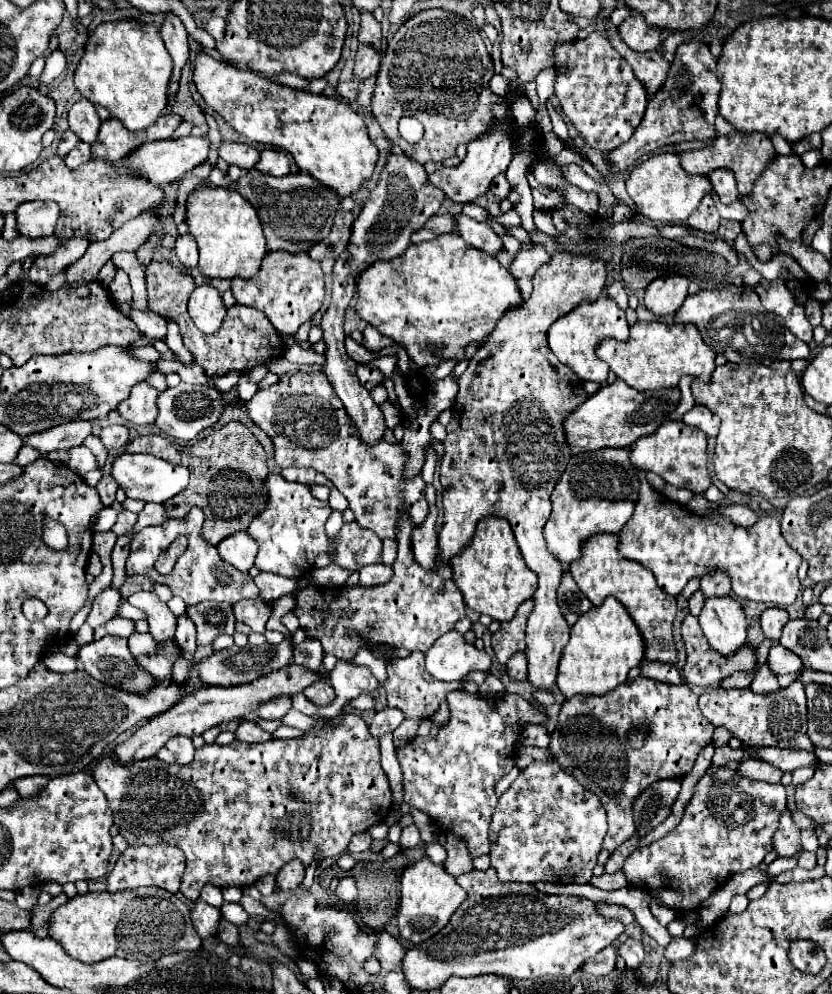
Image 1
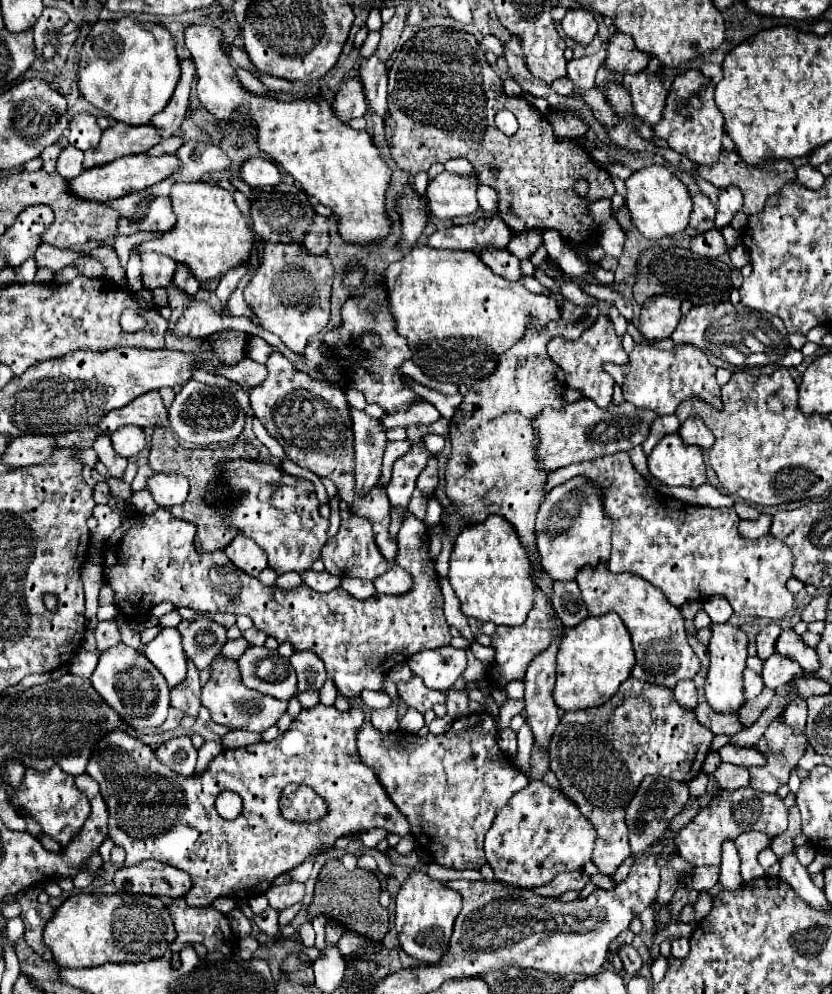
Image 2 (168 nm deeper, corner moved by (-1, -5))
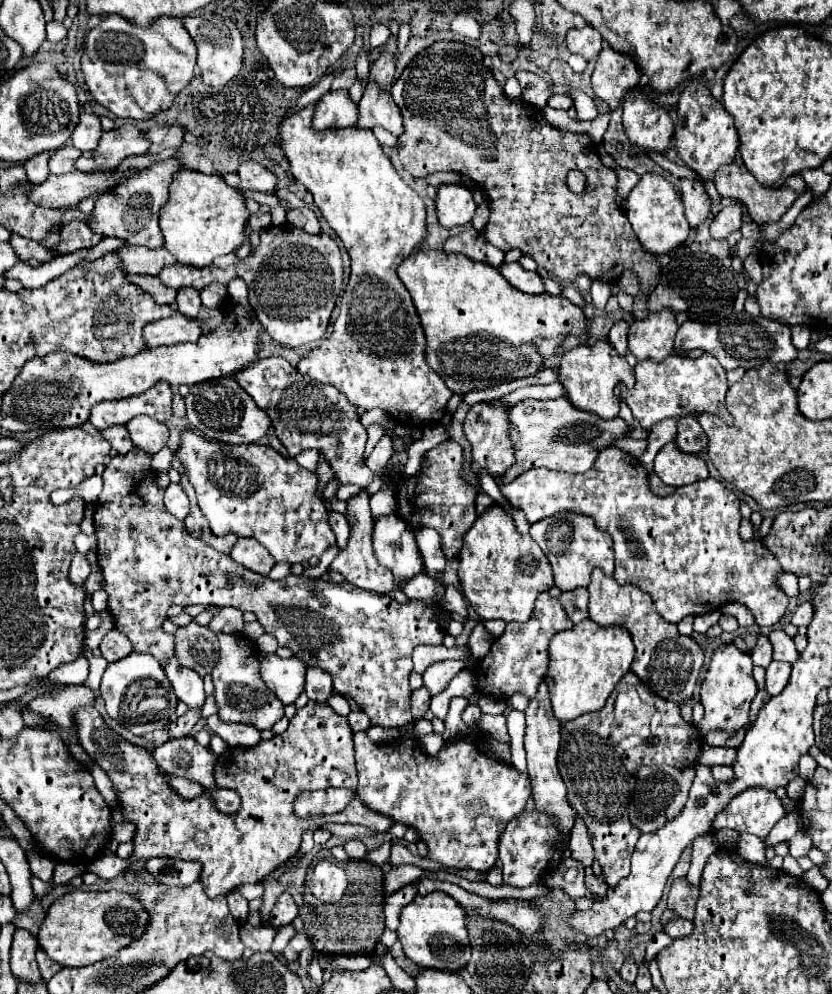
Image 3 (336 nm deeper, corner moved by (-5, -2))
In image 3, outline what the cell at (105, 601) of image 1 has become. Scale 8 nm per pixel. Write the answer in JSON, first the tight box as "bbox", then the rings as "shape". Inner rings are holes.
{"bbox":[100,628,132,662],"shape":[[[114,628],[104,636],[104,640],[100,644],[100,650],[102,650],[102,656],[108,662],[116,662],[120,658],[126,658],[132,652],[132,646],[130,646],[130,640]]]}

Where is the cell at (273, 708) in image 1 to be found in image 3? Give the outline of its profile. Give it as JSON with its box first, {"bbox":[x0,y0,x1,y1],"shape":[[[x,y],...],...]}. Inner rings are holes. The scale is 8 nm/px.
{"bbox":[210,632,284,730],"shape":[[[218,632],[218,644],[220,644],[220,660],[210,674],[214,682],[218,716],[224,722],[242,722],[258,730],[270,730],[284,716],[284,704],[278,702],[278,698],[274,698],[274,694],[270,694],[268,686],[262,682],[258,662],[260,650],[256,642],[252,642],[244,634]]]}

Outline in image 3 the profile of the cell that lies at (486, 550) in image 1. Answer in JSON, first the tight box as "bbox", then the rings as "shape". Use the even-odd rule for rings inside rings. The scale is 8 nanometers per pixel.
{"bbox":[458,504,554,622],"shape":[[[498,504],[486,508],[482,514],[478,514],[476,522],[464,534],[462,540],[464,540],[464,546],[458,556],[458,562],[460,562],[458,578],[460,578],[462,594],[470,602],[470,606],[476,610],[476,614],[482,620],[500,618],[504,622],[512,622],[512,620],[526,622],[526,618],[530,618],[530,614],[534,610],[534,602],[536,602],[538,594],[548,592],[554,586],[550,562],[544,556],[544,552],[540,550],[540,546],[528,534],[520,534],[514,526],[512,516]]]}

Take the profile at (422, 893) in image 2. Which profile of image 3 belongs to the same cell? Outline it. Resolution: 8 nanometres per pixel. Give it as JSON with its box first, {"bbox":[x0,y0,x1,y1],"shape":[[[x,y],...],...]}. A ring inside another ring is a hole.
{"bbox":[398,892,470,972],"shape":[[[444,892],[416,896],[408,906],[402,908],[398,940],[402,942],[406,958],[422,968],[460,972],[468,964],[468,958],[464,962],[462,962],[462,956],[452,958],[452,956],[456,956],[454,948],[458,948],[458,946],[464,948],[470,942],[468,930],[466,930],[466,912],[454,898],[450,898]]]}

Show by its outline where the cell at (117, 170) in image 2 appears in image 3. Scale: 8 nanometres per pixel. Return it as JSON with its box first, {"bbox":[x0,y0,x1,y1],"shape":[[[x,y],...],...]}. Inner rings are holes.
{"bbox":[28,172,116,208],"shape":[[[68,172],[68,174],[50,174],[42,184],[36,184],[28,200],[44,206],[44,208],[72,208],[80,200],[100,192],[108,192],[116,186],[116,180],[110,174],[84,174],[84,172]]]}

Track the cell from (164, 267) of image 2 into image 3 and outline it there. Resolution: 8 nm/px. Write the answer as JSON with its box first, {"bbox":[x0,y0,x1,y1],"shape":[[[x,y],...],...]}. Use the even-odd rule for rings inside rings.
{"bbox":[160,224,342,348],"shape":[[[280,224],[262,230],[260,244],[244,260],[231,253],[215,258],[206,268],[174,264],[160,272],[160,280],[176,290],[188,286],[202,290],[212,282],[227,286],[236,277],[246,282],[248,302],[264,330],[282,346],[300,348],[318,342],[328,328],[342,284],[342,256],[336,240],[326,232],[306,234],[290,224]]]}

